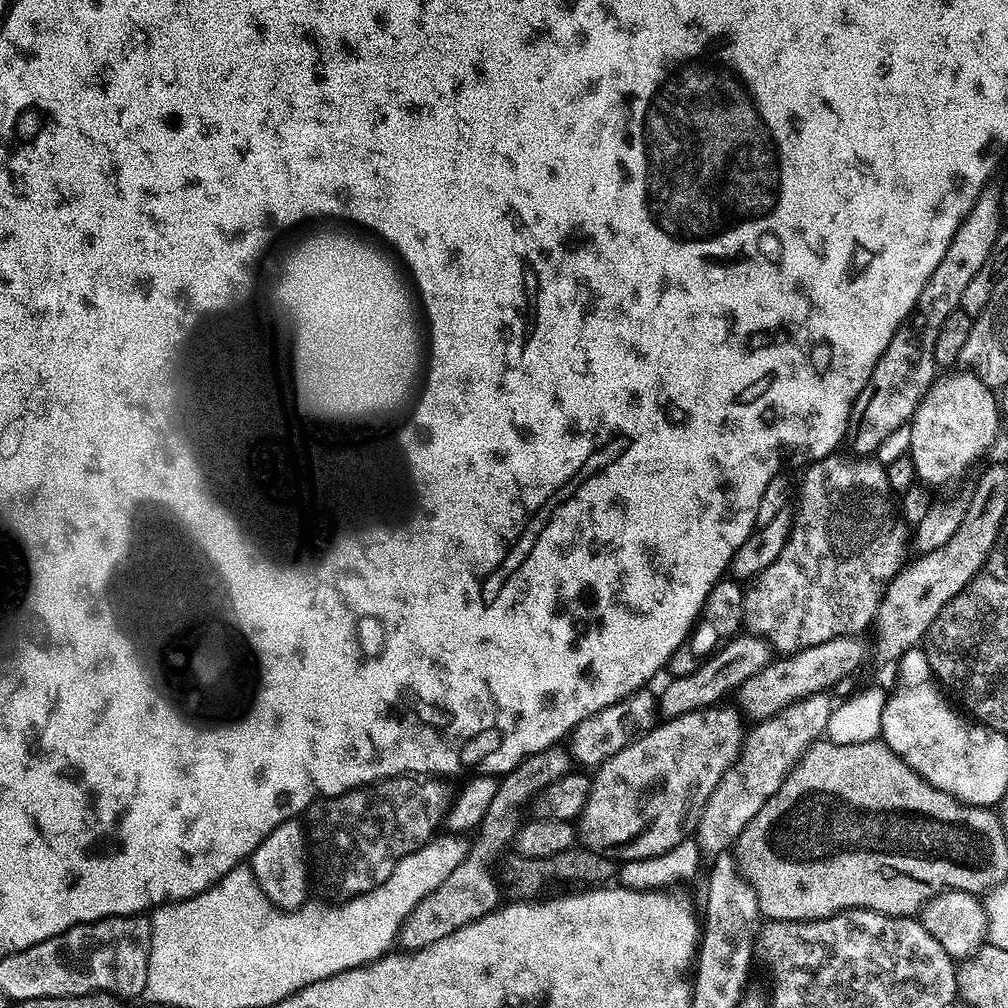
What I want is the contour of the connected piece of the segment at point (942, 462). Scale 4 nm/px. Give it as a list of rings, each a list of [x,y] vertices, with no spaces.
[[[952,370],[933,380],[910,421],[909,453],[917,481],[920,484],[952,484],[962,479],[968,467],[979,456],[986,455],[988,447],[995,442],[1000,432],[1000,419],[997,393],[972,372]]]

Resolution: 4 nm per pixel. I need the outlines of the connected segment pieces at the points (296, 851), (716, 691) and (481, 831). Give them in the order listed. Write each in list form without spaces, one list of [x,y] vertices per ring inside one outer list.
[[[299,819],[282,822],[252,851],[250,867],[262,894],[273,907],[294,912],[309,899],[310,861],[306,847],[306,828]]]
[[[737,634],[731,640],[720,645],[704,663],[698,666],[698,670],[694,670],[694,674],[686,674],[685,676],[672,676],[669,684],[658,692],[658,712],[664,720],[673,720],[682,714],[690,714],[699,708],[710,708],[721,703],[723,696],[735,693],[742,686],[742,682],[746,682],[746,678],[754,678],[754,674],[758,674],[758,670],[762,670],[767,664],[771,664],[774,659],[774,649],[772,645],[763,636],[755,634]]]
[[[553,746],[526,757],[513,772],[503,773],[497,786],[497,793],[491,799],[485,817],[482,818],[475,833],[476,841],[474,839],[471,841],[468,853],[462,862],[459,862],[436,890],[422,898],[405,919],[398,937],[399,943],[405,949],[430,946],[438,942],[438,938],[446,938],[446,934],[454,934],[454,930],[495,910],[501,903],[500,892],[502,893],[497,873],[496,876],[492,873],[496,859],[498,864],[501,857],[505,855],[504,847],[507,844],[509,847],[515,841],[522,825],[520,815],[523,814],[524,807],[531,800],[533,803],[534,798],[539,797],[540,793],[553,782],[567,776],[571,764],[572,760],[567,751],[563,747]]]

